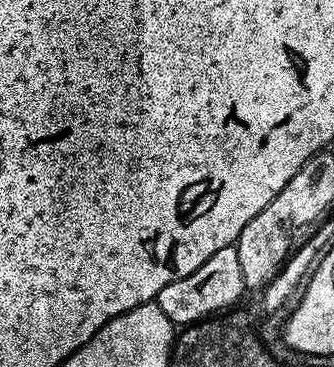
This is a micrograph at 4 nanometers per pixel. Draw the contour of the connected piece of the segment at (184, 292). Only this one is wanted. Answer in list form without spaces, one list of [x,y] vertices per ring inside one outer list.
[[[235,246],[221,248],[219,252],[214,252],[202,268],[197,268],[195,272],[190,272],[190,276],[182,276],[182,280],[174,280],[158,292],[154,301],[166,316],[170,316],[173,327],[187,328],[197,322],[202,322],[206,318],[219,315],[221,312],[228,312],[240,297],[245,297],[246,291],[242,280],[242,264],[238,260],[238,252]]]

